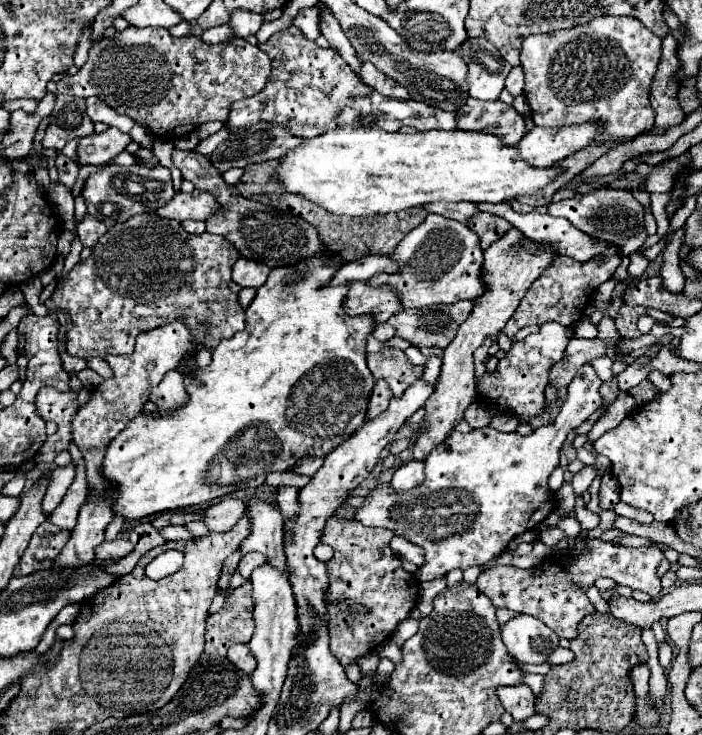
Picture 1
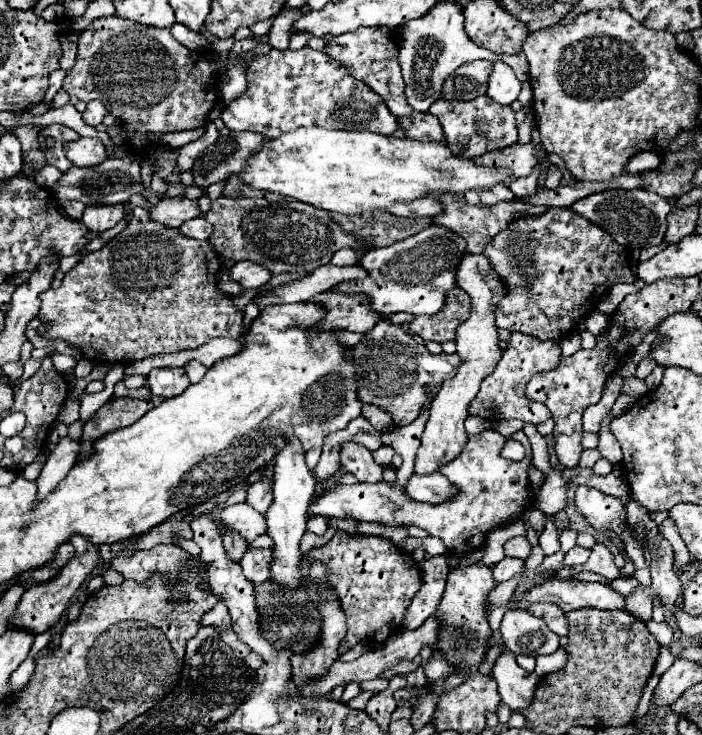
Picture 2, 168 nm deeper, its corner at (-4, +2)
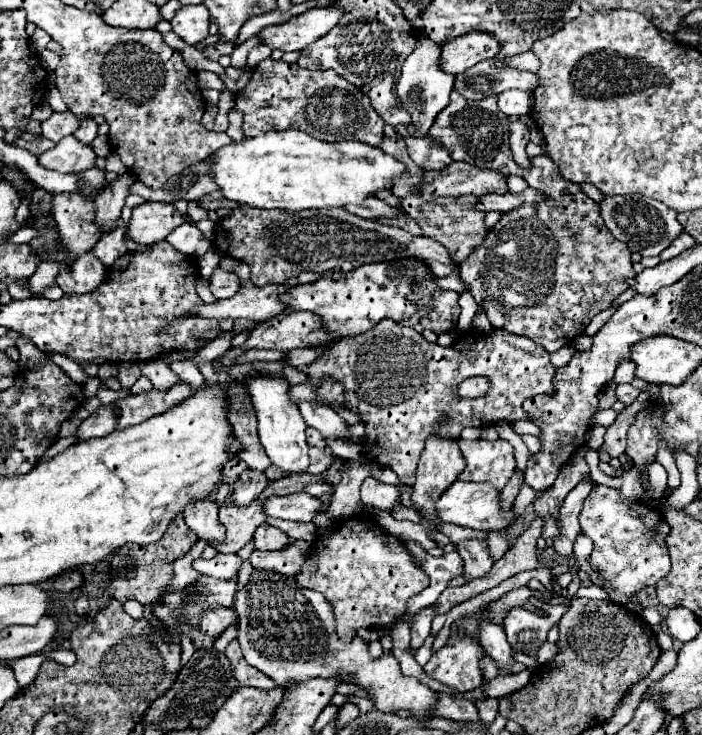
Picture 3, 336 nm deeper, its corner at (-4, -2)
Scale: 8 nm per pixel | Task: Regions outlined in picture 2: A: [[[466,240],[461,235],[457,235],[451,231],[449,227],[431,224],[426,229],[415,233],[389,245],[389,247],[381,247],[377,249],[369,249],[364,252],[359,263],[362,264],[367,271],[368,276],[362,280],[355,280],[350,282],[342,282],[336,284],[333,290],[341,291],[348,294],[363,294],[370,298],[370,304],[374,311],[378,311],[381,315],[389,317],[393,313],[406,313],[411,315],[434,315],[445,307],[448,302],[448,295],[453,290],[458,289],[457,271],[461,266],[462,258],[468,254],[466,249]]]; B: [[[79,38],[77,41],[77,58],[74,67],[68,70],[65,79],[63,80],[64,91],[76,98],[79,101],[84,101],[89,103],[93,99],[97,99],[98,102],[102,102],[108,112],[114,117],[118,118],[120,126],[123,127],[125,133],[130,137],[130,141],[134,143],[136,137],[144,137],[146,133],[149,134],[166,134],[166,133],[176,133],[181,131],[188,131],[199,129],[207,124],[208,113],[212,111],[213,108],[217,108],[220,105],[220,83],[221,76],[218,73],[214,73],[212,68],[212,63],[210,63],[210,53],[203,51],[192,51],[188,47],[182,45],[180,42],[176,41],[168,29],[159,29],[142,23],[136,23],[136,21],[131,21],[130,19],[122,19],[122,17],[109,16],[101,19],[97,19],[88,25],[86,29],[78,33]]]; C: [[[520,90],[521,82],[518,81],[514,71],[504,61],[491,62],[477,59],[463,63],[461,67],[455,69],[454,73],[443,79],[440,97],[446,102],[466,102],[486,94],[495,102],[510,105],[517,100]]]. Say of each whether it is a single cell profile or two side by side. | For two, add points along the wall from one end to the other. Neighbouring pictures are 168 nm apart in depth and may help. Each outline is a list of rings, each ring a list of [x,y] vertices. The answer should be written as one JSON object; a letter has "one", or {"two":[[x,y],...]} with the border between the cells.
{"A":"one","B":"one","C":{"two":[[491,62],[489,75],[486,78],[485,93]]}}

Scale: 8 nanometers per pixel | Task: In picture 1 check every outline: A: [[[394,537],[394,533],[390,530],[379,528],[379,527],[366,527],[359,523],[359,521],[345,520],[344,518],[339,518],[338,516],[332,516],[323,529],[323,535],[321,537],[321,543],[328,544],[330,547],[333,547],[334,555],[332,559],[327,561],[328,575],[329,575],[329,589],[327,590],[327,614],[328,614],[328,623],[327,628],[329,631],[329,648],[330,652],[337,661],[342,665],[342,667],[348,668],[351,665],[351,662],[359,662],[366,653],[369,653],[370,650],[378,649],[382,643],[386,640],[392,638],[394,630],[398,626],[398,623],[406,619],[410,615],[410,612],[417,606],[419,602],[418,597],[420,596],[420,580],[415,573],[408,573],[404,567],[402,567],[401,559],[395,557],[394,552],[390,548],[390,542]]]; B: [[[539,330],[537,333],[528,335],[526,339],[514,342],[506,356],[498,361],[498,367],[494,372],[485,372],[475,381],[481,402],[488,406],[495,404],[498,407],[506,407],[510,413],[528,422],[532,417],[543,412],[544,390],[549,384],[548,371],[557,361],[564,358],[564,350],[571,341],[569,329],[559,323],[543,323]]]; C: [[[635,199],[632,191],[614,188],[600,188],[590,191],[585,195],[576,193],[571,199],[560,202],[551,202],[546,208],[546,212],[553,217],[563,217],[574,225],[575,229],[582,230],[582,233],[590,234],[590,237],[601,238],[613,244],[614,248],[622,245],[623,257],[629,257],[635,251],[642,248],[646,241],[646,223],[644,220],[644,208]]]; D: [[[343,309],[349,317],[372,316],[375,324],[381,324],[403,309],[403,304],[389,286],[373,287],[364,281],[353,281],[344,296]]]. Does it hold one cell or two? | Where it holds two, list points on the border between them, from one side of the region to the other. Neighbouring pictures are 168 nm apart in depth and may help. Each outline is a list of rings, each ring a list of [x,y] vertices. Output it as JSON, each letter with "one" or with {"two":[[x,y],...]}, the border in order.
{"A":"one","B":"one","C":"one","D":"one"}

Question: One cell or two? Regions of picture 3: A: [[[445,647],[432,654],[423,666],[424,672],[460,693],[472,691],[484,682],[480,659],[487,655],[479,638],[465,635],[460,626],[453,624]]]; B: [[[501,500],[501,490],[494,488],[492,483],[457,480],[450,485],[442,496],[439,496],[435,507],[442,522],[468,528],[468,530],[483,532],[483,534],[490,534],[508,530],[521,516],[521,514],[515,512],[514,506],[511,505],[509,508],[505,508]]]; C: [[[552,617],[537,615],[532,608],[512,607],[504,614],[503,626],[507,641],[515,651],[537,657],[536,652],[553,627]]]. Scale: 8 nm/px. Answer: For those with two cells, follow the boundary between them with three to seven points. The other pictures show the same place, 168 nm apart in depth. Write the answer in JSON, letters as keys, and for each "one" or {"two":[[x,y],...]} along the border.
{"A":"one","B":"one","C":"one"}

